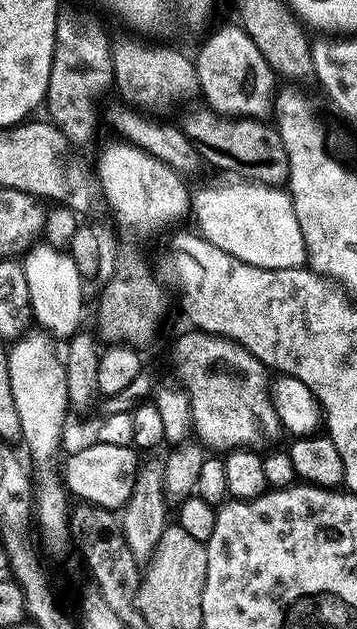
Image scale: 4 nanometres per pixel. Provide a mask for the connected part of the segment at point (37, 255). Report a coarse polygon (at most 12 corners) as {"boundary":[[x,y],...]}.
{"boundary":[[40,244],[23,259],[35,325],[81,333],[86,282],[71,253]]}

